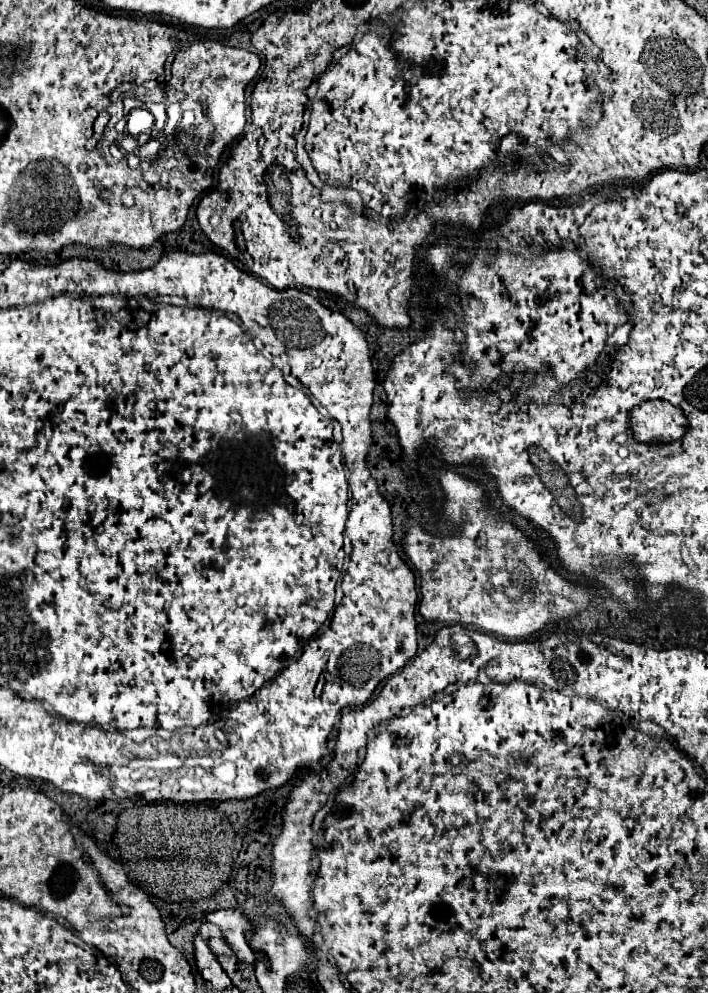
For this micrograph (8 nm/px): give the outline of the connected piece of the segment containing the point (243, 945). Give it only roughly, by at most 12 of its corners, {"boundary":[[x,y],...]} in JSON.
{"boundary":[[220,909],[206,921],[222,929],[240,959],[254,963],[258,955],[248,947],[250,929],[242,909]]}

